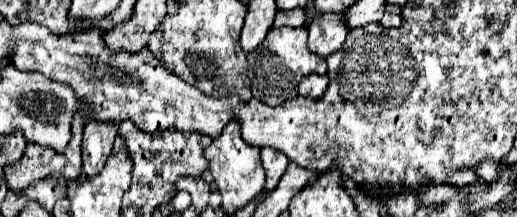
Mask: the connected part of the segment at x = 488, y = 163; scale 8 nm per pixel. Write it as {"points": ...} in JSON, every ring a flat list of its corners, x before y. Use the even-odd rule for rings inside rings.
{"points":[[485,159,485,163,477,165,475,171,479,171,481,175,485,175,485,183,493,183,493,179,497,179,497,175,499,175,499,169,501,169,499,161,495,161,495,159]]}

